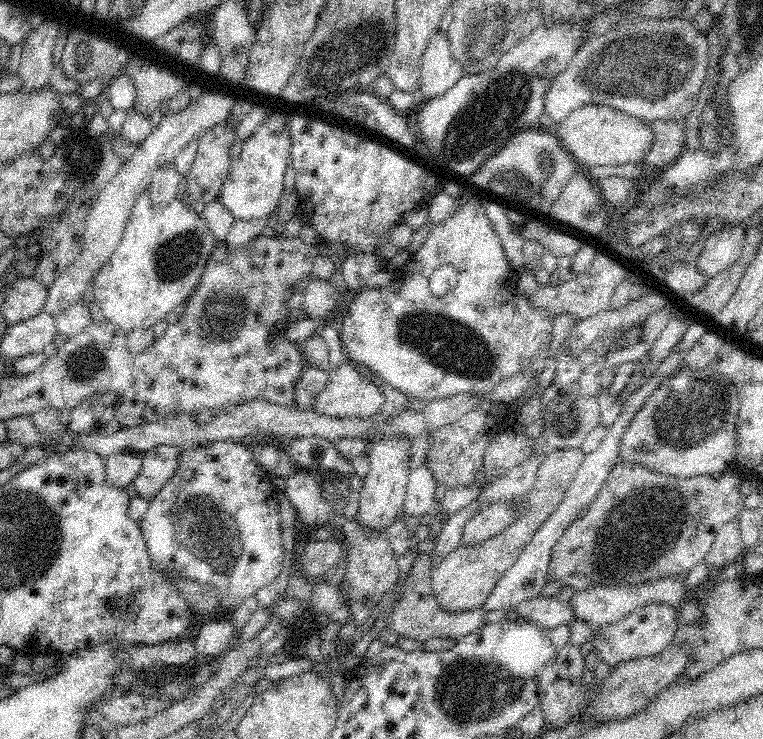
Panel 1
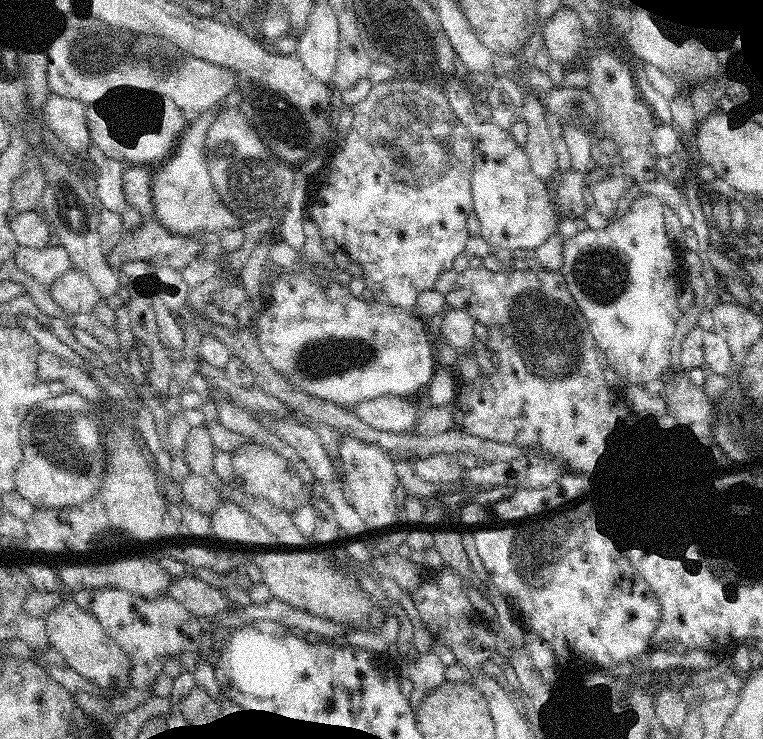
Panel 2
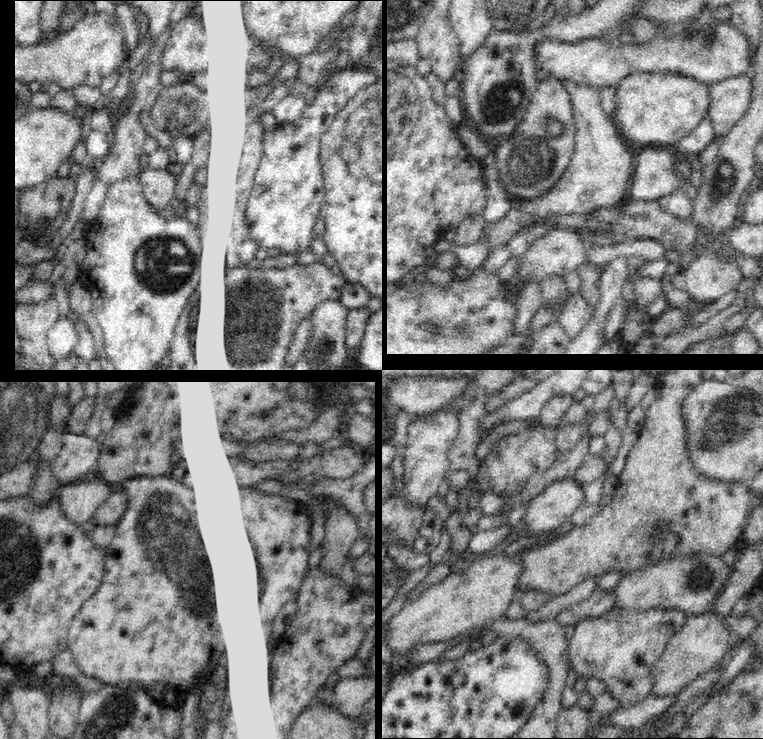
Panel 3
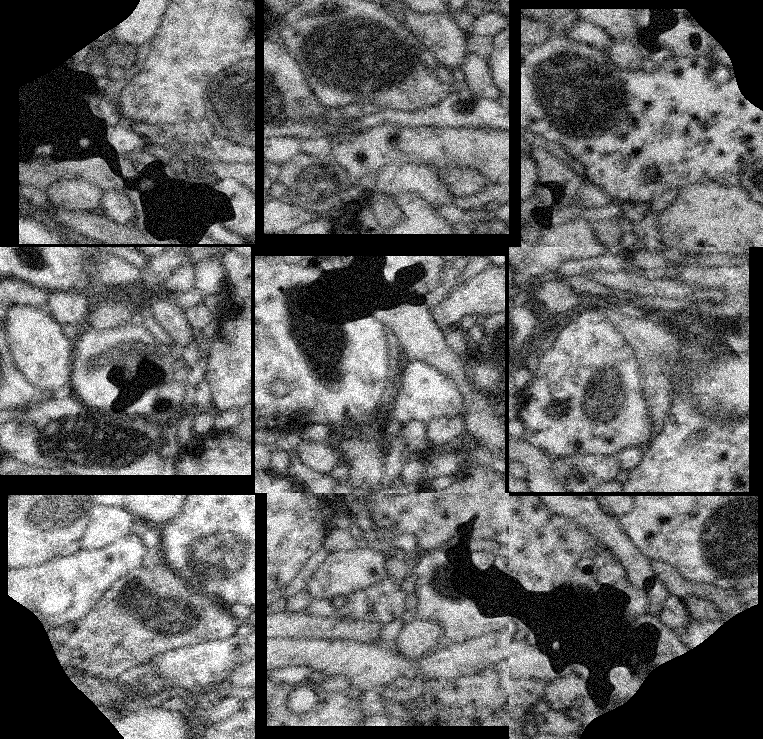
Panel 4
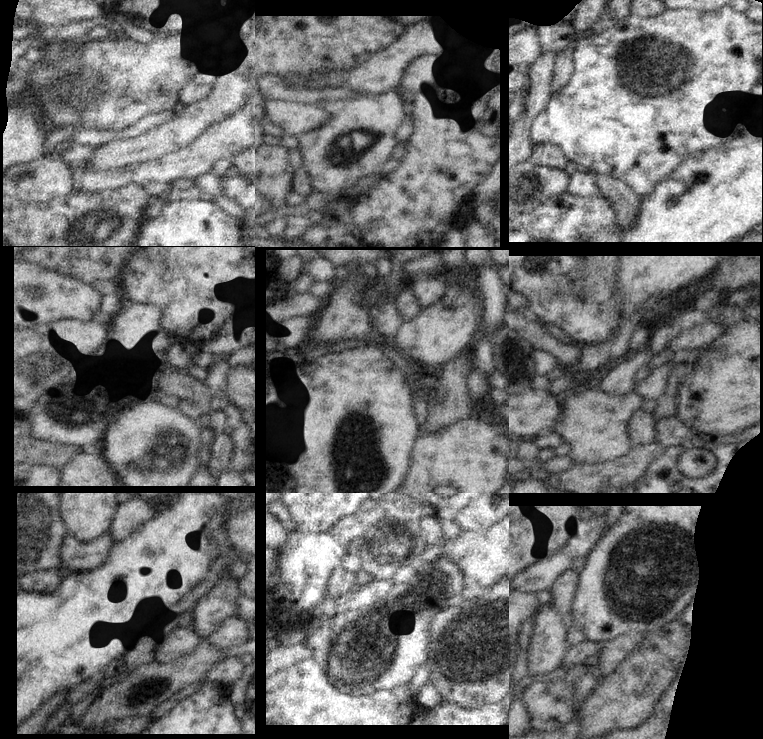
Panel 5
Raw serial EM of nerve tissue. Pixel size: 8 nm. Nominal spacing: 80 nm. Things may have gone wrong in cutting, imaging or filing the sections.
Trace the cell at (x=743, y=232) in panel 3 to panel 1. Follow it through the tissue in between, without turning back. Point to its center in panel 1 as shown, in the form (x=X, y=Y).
(x=684, y=280)

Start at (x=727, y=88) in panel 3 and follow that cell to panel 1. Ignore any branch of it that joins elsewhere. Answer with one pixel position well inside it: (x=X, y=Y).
(x=669, y=138)

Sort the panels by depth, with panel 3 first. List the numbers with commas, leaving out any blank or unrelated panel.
3, 2, 1, 4, 5

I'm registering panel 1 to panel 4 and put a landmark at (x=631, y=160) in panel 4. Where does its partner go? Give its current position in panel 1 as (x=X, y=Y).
(x=393, y=688)

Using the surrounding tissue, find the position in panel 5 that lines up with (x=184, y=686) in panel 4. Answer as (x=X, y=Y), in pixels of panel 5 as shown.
(x=73, y=162)

